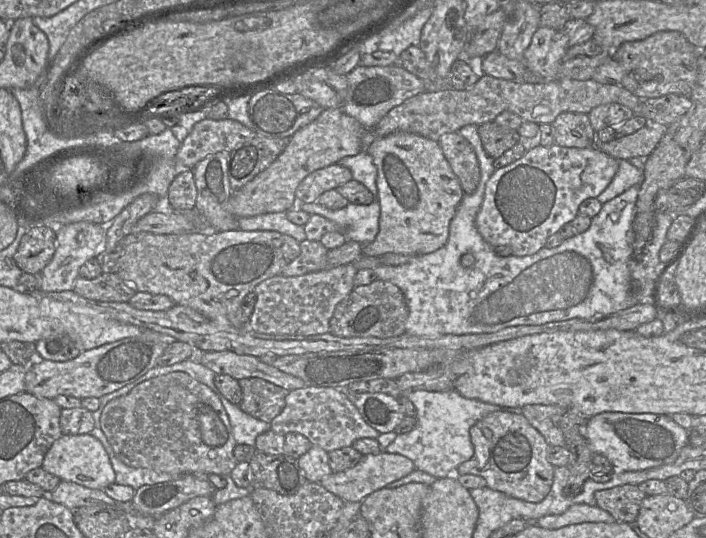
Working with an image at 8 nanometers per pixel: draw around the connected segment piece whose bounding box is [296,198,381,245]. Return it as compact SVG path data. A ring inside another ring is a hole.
M376 198L369 205L349 203L339 210L331 210L317 202L297 203L299 209L310 215L318 214L336 223L346 241L356 241L362 245L374 241L379 232L380 203Z

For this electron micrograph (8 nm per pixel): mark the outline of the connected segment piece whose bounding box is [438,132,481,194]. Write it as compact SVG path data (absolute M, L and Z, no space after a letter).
M459 132L443 134L438 143L442 152L458 177L465 194L472 194L478 187L480 165L472 145Z

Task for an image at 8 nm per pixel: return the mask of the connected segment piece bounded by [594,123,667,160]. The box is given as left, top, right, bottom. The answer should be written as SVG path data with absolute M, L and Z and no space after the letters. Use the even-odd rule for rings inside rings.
M648 123L632 134L605 144L594 145L617 160L630 160L632 157L647 158L664 136L666 127Z

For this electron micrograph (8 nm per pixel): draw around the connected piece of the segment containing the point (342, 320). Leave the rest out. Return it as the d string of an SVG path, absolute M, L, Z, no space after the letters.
M376 279L368 285L356 286L335 308L329 332L339 337L389 338L403 334L408 306L401 289L390 281Z

